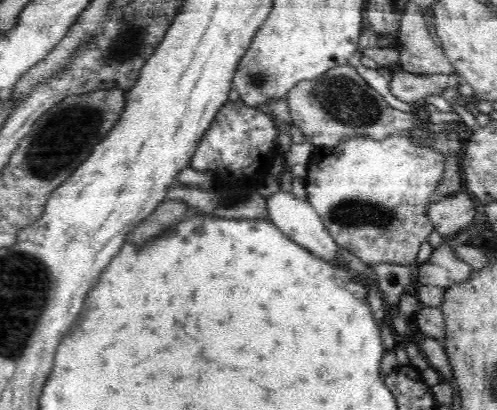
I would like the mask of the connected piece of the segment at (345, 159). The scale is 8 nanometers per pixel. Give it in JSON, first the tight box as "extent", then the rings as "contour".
{"extent":[306,133,444,266],"contour":[[[396,133],[390,135],[384,140],[374,140],[368,136],[357,136],[336,146],[332,147],[332,150],[328,150],[324,156],[318,156],[314,158],[310,165],[307,165],[306,174],[306,200],[314,207],[314,210],[320,216],[324,226],[329,230],[329,233],[333,236],[338,246],[342,246],[349,250],[352,254],[355,254],[362,262],[370,266],[373,264],[388,263],[388,264],[401,264],[402,266],[412,265],[416,261],[416,256],[422,242],[428,241],[428,236],[434,230],[432,221],[429,218],[428,206],[432,204],[438,197],[436,192],[436,186],[440,184],[442,176],[444,174],[444,153],[440,149],[434,147],[428,147],[428,145],[420,145],[414,143],[412,135],[410,133]]]}

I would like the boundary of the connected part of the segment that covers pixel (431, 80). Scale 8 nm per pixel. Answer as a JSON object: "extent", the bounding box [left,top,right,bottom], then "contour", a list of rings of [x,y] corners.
{"extent":[388,68,461,104],"contour":[[[400,68],[388,77],[389,89],[392,96],[402,102],[414,104],[430,94],[444,95],[444,90],[457,87],[461,82],[460,75],[417,74],[405,72]]]}

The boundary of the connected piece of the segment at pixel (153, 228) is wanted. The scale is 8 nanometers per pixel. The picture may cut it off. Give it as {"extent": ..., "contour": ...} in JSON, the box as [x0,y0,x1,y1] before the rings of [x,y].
{"extent":[125,198,189,244],"contour":[[[166,198],[156,207],[152,215],[132,228],[126,235],[125,242],[142,244],[142,242],[154,238],[156,234],[162,234],[162,232],[174,228],[178,222],[188,217],[189,212],[187,203]]]}

